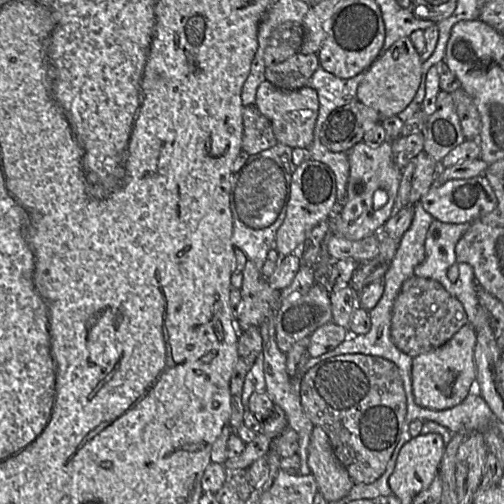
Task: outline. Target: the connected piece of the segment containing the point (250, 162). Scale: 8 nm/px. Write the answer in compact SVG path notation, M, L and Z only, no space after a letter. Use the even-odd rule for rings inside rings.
M279 142L262 152L250 155L243 163L240 154L231 169L230 210L233 219L231 241L242 250L257 269L262 268L268 252L274 248L275 238L287 211L292 175L296 165L292 161L293 148Z

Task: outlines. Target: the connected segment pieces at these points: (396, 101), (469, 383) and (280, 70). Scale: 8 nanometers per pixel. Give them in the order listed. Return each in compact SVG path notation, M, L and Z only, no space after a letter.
M409 37L382 51L365 73L357 88L357 100L379 113L381 119L398 115L413 100L420 86L422 61Z
M467 323L444 345L413 358L412 390L415 402L432 410L450 409L460 404L476 386L476 366L474 349L477 334Z
M298 52L279 64L266 67L265 80L281 90L299 90L307 86L319 67L317 54Z

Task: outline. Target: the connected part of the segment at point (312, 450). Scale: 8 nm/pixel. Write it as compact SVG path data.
M314 426L310 436L308 466L315 477L319 493L327 502L340 500L355 485L336 457L329 436L320 426Z

